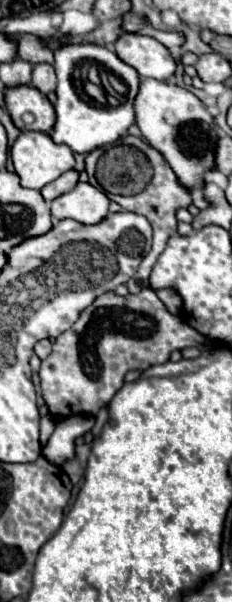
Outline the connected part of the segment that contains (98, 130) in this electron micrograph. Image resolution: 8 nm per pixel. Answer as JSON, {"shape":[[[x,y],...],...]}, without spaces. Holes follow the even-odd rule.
{"shape":[[[62,44],[56,52],[54,52],[54,70],[58,76],[58,86],[56,86],[56,124],[50,132],[50,138],[56,144],[66,144],[72,148],[72,152],[78,154],[88,154],[94,148],[106,146],[116,142],[118,138],[126,136],[128,128],[134,122],[134,98],[138,92],[138,76],[136,70],[128,64],[124,64],[114,50],[106,48],[106,46],[98,46],[98,44]],[[98,62],[108,70],[116,70],[116,76],[122,78],[124,86],[126,86],[126,96],[122,96],[120,104],[110,104],[110,102],[96,102],[90,96],[86,96],[86,92],[82,90],[84,78],[86,78],[86,68]]]}

